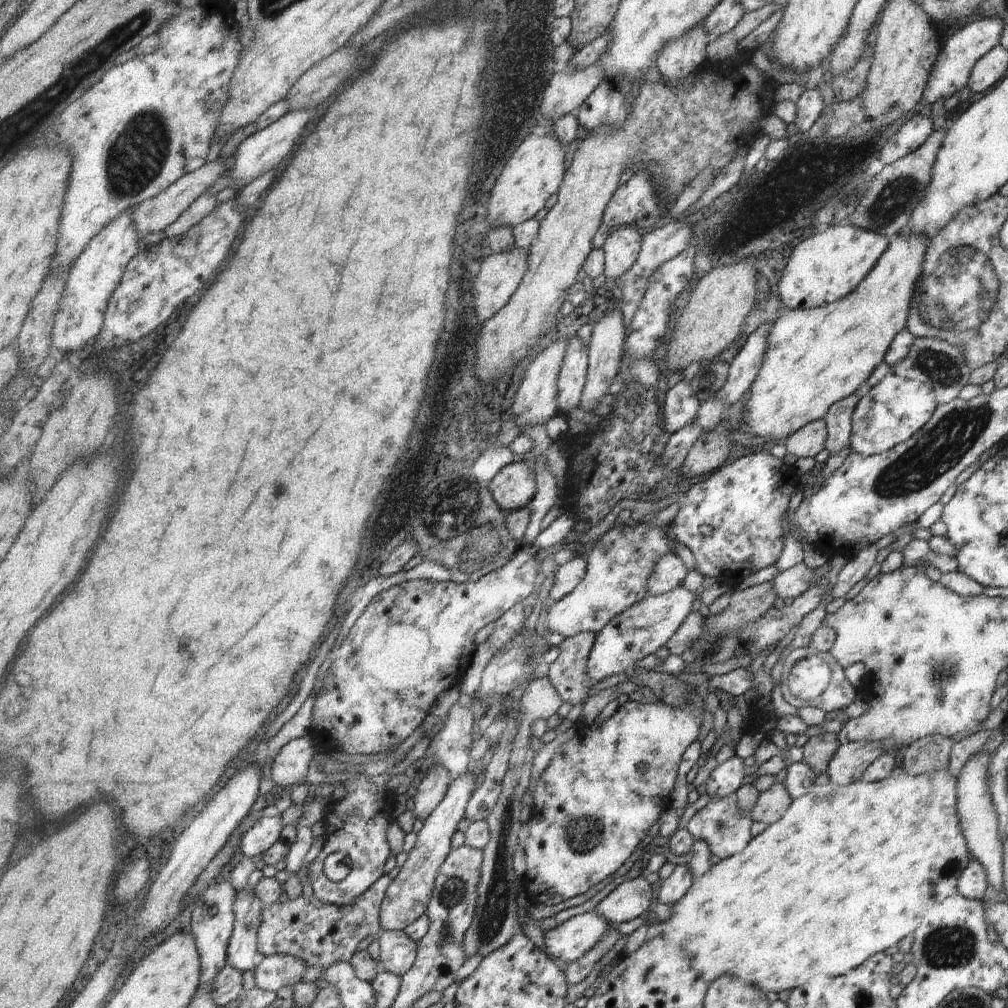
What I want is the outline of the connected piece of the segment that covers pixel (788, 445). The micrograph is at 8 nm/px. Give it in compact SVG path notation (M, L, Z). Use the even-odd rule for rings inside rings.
M817 419L805 426L795 430L783 440L783 444L789 454L795 458L805 458L805 456L815 456L817 452L823 450L826 438L826 428L823 419Z

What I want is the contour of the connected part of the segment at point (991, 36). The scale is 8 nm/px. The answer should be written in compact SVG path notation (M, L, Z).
M984 18L967 23L961 30L957 30L955 34L949 37L944 46L940 48L939 54L937 54L937 58L935 58L931 70L929 70L925 88L921 92L920 103L924 107L930 107L938 99L945 99L964 88L967 84L970 70L977 62L977 59L999 45L999 36L1001 36L1003 28L1003 22L999 18Z

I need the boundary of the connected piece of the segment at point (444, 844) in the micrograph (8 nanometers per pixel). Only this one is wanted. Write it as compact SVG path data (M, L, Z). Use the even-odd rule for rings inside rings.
M470 769L467 774L451 781L449 790L443 802L433 811L433 814L424 822L422 829L417 832L417 841L414 848L408 853L408 859L401 867L400 873L392 881L387 898L383 901L381 910L382 931L404 931L423 914L426 914L429 903L435 890L436 878L439 876L441 866L451 852L451 840L455 832L460 830L460 822L466 818L466 809L477 790L477 774Z

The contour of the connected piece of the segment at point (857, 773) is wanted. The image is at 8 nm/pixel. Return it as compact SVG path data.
M873 740L839 745L827 763L829 783L845 785L859 780L865 768L881 754L883 748Z

